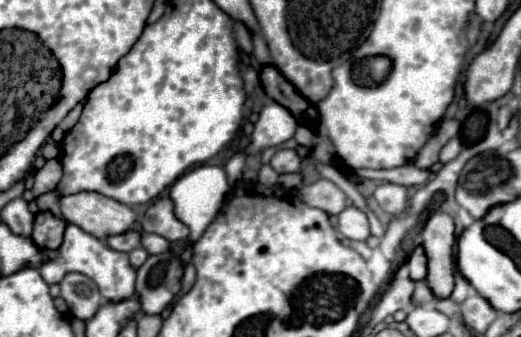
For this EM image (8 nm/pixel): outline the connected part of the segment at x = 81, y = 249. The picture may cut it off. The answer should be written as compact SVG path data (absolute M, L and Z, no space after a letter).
M67 224L61 248L55 254L51 254L43 264L39 264L37 270L41 272L41 276L47 284L61 282L63 276L69 272L85 274L99 286L103 298L111 300L111 302L121 302L135 294L135 270L129 264L129 256L123 256L121 252L117 252L113 248L101 248L101 242L95 242L93 236L89 236L75 224Z

